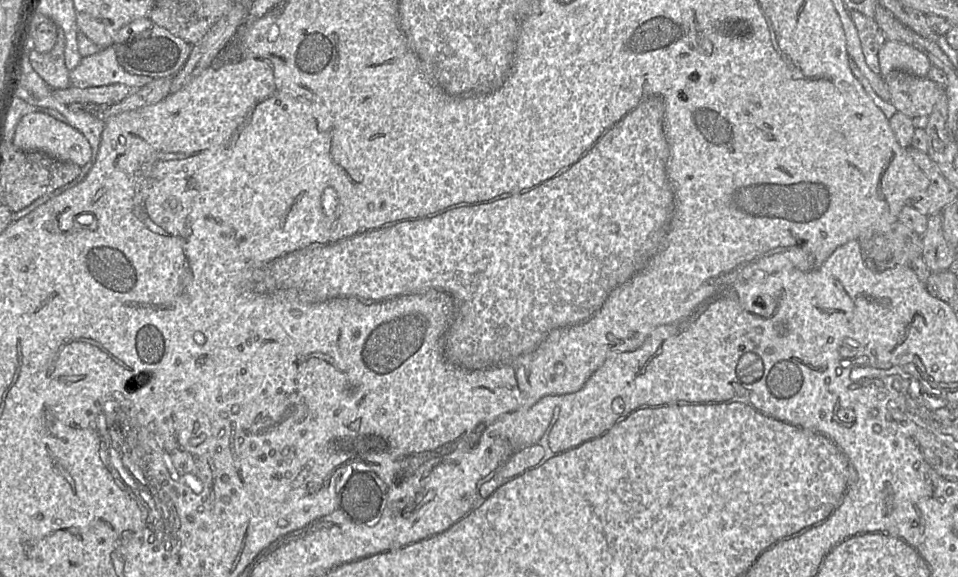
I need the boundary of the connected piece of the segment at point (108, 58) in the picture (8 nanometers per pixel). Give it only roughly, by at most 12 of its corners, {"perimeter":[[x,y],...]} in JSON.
{"perimeter":[[79,30],[82,59],[69,72],[73,87],[124,84],[154,80],[128,73],[114,46],[100,49]]}

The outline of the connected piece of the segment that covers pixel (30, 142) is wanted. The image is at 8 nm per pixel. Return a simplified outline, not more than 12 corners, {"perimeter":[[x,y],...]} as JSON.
{"perimeter":[[42,112],[21,118],[12,143],[80,167],[80,131]]}

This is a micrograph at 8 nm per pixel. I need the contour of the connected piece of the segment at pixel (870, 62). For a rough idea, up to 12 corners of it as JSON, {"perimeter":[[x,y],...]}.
{"perimeter":[[850,15],[867,65],[880,74],[878,55],[886,42],[874,18]]}

